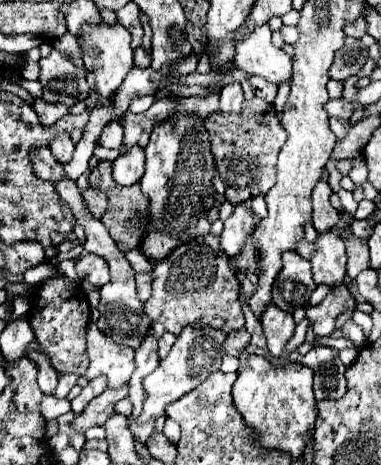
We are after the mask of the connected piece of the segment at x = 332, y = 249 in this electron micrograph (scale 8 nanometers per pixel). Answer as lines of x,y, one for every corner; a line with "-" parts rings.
332,231
320,233
316,239
316,249
310,263
312,263
312,275
316,285
328,285
336,287
344,283
346,277
346,251
344,251
344,239

